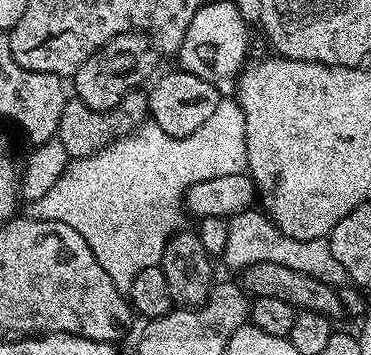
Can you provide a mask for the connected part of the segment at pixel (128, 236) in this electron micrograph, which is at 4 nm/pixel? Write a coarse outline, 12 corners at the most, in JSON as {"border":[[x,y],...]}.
{"border":[[245,113],[148,121],[71,159],[26,214],[85,237],[118,291],[156,266],[197,181],[246,171]]}

